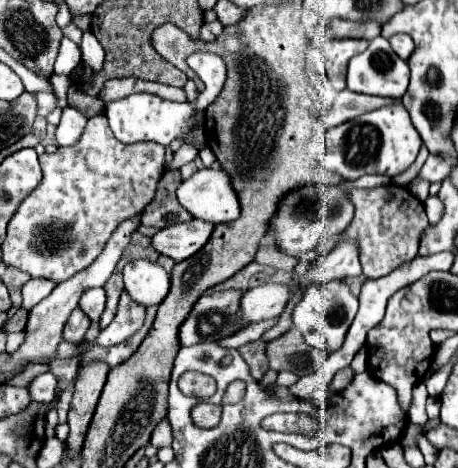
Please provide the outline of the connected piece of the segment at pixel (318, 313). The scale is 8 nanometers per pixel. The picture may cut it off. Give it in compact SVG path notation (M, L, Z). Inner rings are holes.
M338 280L330 284L310 284L304 290L302 302L294 308L292 320L294 320L294 328L302 332L304 342L308 342L308 346L332 354L340 350L340 346L344 344L346 332L356 316L356 310L358 310L358 298L350 294L344 282Z

